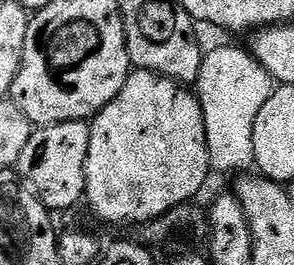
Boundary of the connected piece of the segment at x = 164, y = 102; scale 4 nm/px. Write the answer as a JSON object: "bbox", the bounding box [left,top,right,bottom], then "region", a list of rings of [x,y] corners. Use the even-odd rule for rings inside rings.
{"bbox":[85,71,211,224],"region":[[[130,71],[123,90],[107,107],[92,117],[91,146],[85,167],[85,200],[93,212],[109,224],[152,222],[173,208],[188,204],[201,192],[211,175],[204,114],[198,97],[188,87],[154,72]]]}

